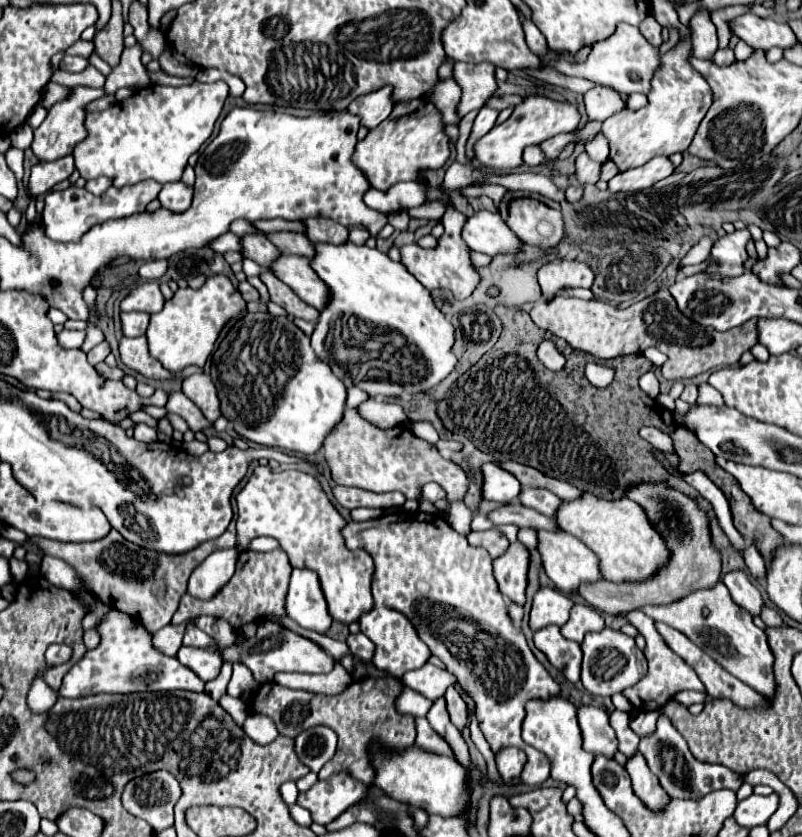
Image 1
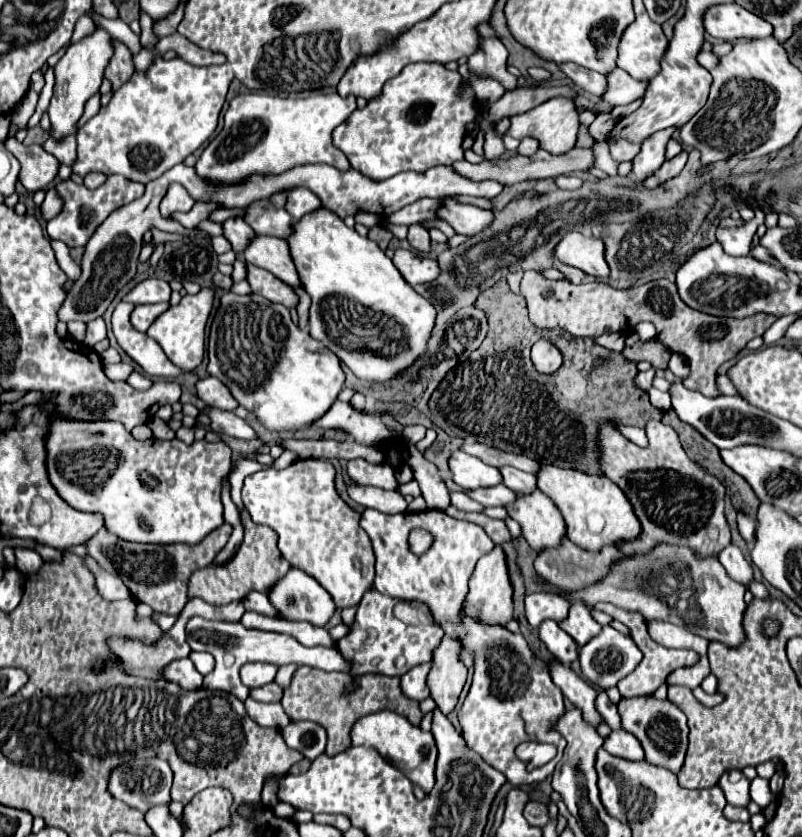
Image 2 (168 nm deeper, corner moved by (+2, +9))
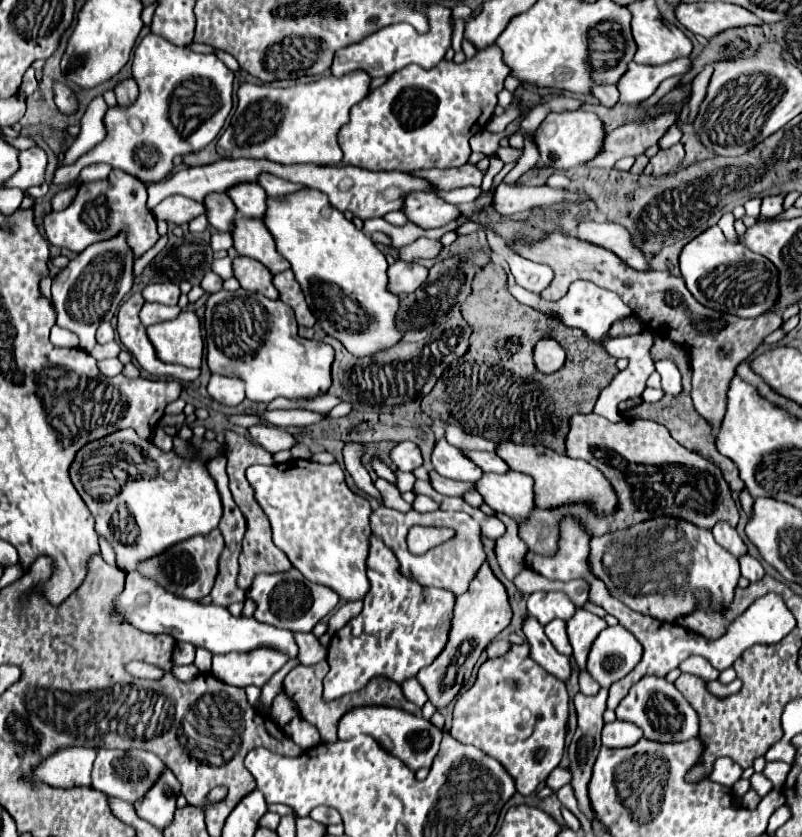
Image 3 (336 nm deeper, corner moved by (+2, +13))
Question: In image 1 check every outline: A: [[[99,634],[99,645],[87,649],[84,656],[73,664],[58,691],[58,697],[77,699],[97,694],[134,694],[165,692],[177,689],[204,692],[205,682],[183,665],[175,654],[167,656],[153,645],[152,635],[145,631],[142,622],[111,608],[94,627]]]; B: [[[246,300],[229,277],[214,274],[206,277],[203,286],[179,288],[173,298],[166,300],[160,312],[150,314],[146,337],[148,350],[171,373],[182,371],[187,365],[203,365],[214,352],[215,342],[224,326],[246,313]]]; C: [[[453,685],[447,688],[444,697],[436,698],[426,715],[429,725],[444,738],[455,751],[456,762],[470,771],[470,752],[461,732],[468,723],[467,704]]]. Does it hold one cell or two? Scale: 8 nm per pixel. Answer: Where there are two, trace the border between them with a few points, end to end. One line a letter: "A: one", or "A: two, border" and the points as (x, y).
A: one
B: one
C: two, border (444, 696), (449, 718), (461, 731)

